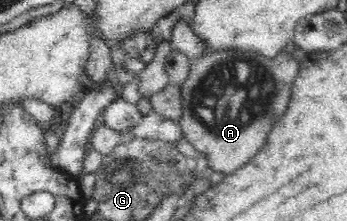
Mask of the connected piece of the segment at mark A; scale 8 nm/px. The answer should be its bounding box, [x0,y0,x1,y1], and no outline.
[180,51,300,175]

